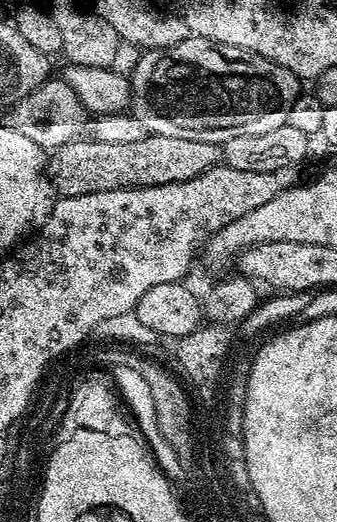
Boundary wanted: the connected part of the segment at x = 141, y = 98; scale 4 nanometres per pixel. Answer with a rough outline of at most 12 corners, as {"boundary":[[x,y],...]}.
{"boundary":[[196,36],[128,77],[148,133],[218,144],[286,125],[302,79]]}

